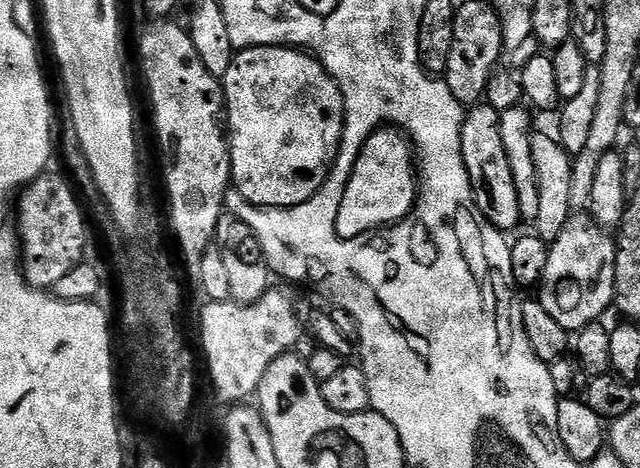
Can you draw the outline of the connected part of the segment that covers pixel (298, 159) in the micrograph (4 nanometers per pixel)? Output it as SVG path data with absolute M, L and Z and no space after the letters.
M252 46L250 50L240 50L232 58L229 68L222 76L223 100L225 103L225 122L229 127L229 145L231 148L231 180L234 189L245 196L255 206L285 208L305 204L318 190L331 172L335 158L339 154L339 145L343 142L343 97L339 86L329 76L318 58L310 52L289 46Z

